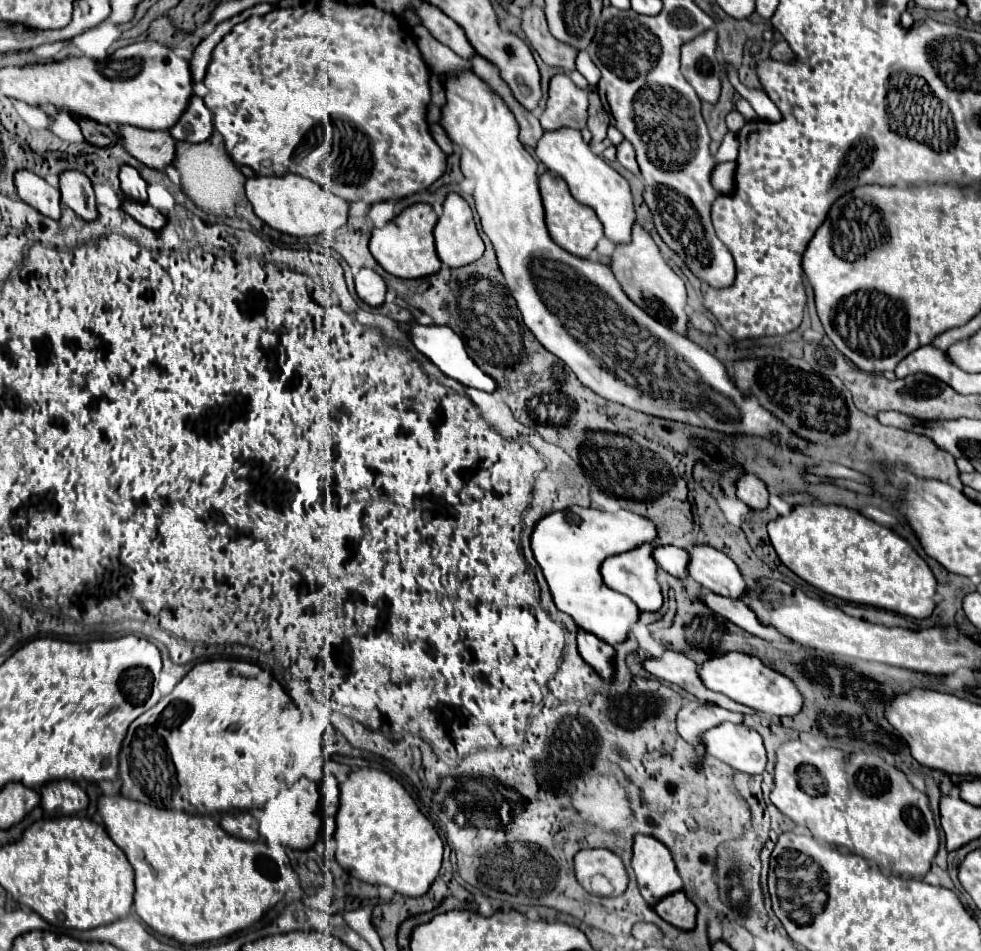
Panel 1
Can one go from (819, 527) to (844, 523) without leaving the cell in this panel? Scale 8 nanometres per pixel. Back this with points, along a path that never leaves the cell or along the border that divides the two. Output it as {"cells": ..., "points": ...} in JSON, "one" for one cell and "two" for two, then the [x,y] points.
{"cells":"one","points":[[833,514]]}

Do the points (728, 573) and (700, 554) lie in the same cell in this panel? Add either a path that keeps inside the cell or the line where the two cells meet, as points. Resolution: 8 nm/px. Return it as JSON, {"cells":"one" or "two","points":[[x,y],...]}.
{"cells":"one","points":[[713,566]]}

